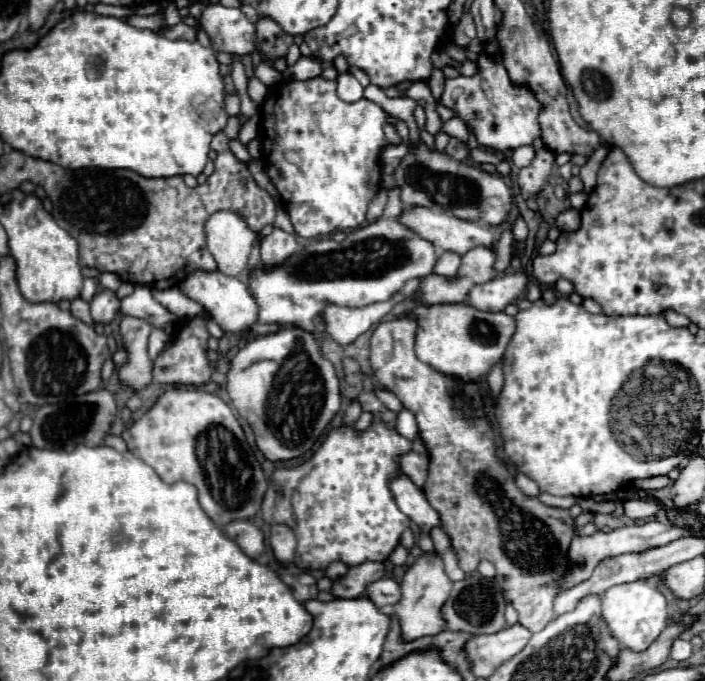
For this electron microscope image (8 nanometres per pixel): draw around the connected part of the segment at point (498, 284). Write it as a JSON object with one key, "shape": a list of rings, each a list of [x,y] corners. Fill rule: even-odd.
{"shape":[[[506,272],[486,284],[478,284],[470,290],[466,304],[476,310],[502,312],[510,302],[524,294],[526,276],[522,272]]]}

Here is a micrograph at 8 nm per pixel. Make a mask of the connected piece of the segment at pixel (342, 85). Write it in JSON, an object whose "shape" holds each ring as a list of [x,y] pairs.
{"shape":[[[340,74],[338,80],[338,98],[344,102],[358,102],[364,98],[364,88],[352,74]]]}

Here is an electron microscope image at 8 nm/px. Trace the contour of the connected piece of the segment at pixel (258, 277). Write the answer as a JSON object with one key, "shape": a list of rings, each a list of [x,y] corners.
{"shape":[[[388,190],[388,206],[376,222],[348,232],[346,240],[314,240],[300,254],[286,258],[286,262],[278,266],[256,266],[250,270],[246,280],[250,294],[258,304],[258,322],[296,324],[314,330],[312,320],[324,310],[324,304],[362,308],[386,302],[400,292],[408,280],[432,274],[438,262],[436,246],[396,222],[396,216],[392,216],[394,194],[398,194],[398,190]]]}

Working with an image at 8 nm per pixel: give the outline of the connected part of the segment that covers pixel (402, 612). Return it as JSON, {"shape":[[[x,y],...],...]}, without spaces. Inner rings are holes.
{"shape":[[[422,554],[404,574],[400,582],[400,590],[402,590],[402,598],[394,606],[394,610],[400,620],[402,640],[412,642],[422,636],[440,634],[446,626],[446,620],[442,618],[442,606],[446,604],[446,598],[450,596],[450,590],[452,590],[452,582],[444,572],[442,558],[438,554]]]}

